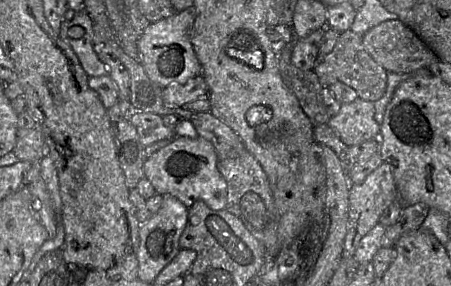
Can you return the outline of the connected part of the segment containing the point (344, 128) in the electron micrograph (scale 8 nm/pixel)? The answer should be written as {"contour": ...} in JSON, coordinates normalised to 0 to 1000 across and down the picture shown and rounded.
{"contour":[[[794,343],[778,360],[756,364],[723,437],[772,514],[829,490],[843,465],[843,437],[827,406],[827,360]]]}

